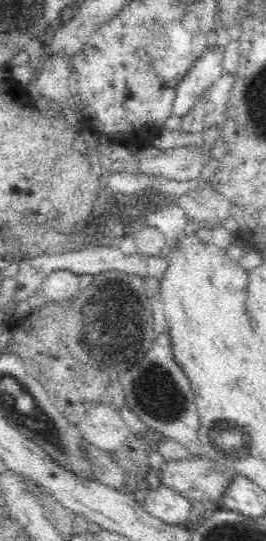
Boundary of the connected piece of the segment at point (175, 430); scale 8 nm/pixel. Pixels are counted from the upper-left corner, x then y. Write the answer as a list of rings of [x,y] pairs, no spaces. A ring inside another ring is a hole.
[[[166,328],[163,334],[155,338],[153,348],[133,366],[129,372],[121,374],[121,384],[125,386],[125,406],[131,409],[145,426],[161,433],[163,438],[171,439],[189,450],[194,457],[206,458],[198,439],[200,416],[196,405],[196,396],[187,376],[173,356],[170,334]],[[149,394],[149,396],[137,396]]]

